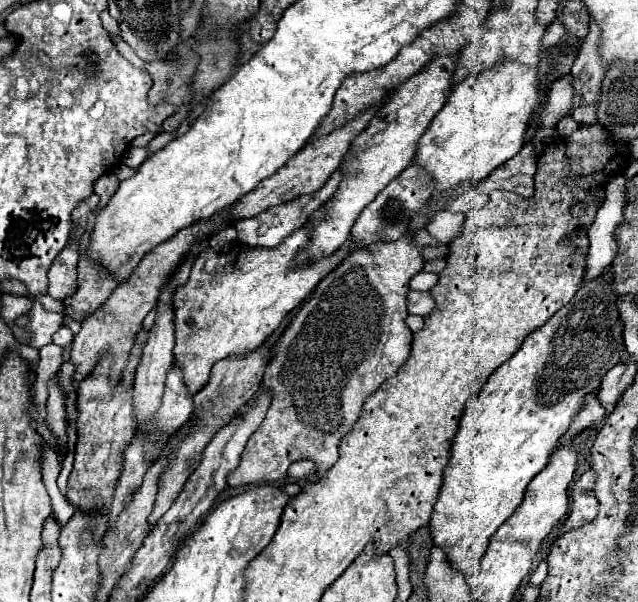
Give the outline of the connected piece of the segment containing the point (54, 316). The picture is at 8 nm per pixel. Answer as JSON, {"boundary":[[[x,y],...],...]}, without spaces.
{"boundary":[[[33,298],[33,302],[35,302],[35,306],[27,314],[29,320],[31,320],[31,324],[27,326],[27,330],[31,330],[31,334],[33,334],[29,346],[43,348],[45,344],[51,342],[51,336],[61,328],[63,318],[57,312],[47,312],[35,298]]]}

